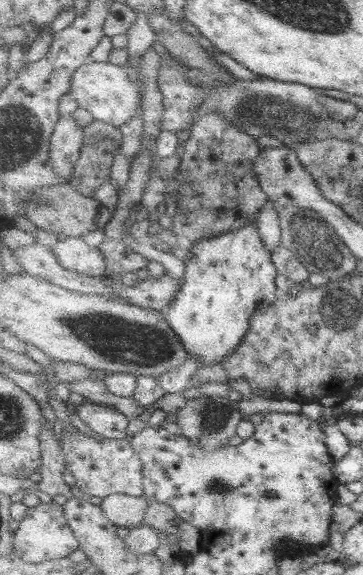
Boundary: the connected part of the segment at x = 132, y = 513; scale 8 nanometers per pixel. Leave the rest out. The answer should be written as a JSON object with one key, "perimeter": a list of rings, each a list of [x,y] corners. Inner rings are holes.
{"perimeter":[[[111,494],[101,502],[101,507],[111,522],[129,530],[145,522],[148,505],[145,496],[127,494]]]}

